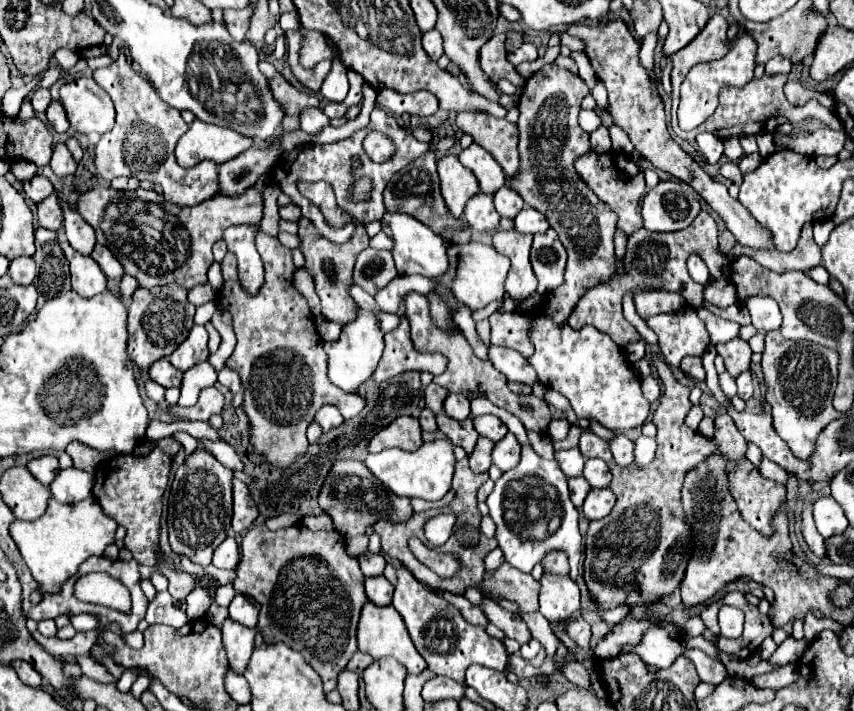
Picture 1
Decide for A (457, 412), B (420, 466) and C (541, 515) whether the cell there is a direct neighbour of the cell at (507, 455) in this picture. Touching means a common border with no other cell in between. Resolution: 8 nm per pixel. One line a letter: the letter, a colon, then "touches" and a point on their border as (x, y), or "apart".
A: apart
B: apart
C: touches (520, 450)

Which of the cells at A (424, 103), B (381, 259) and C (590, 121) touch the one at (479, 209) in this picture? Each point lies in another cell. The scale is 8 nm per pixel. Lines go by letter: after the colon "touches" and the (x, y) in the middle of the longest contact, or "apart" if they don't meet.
A: apart
B: apart
C: apart

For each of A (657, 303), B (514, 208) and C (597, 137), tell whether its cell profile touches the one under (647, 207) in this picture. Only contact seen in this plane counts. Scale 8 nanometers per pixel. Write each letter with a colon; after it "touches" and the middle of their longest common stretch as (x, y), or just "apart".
A: apart
B: apart
C: apart

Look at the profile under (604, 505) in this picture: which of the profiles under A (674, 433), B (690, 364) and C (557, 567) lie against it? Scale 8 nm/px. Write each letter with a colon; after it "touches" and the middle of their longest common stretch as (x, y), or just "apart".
A: touches (611, 509)
B: apart
C: apart

